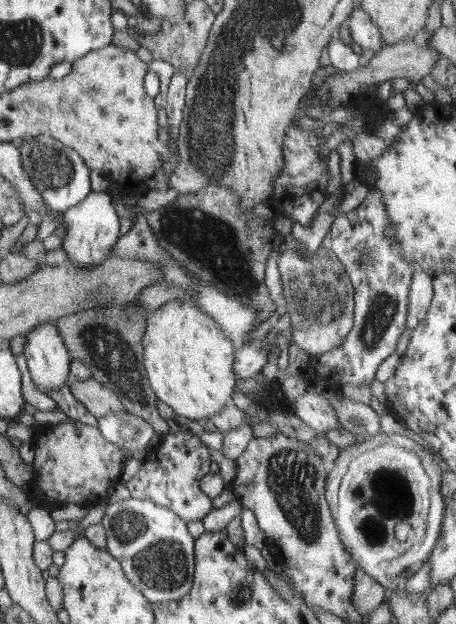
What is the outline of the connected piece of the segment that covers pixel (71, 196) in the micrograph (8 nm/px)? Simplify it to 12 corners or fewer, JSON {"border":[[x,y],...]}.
{"border":[[47,134],[17,143],[25,174],[52,210],[91,192],[91,169]]}

